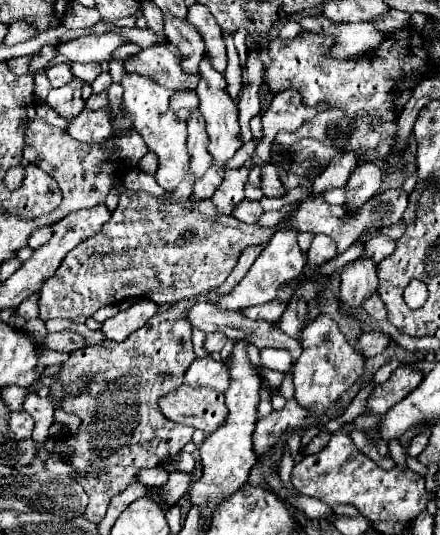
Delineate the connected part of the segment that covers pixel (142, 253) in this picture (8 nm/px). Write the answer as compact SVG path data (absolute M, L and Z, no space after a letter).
M123 174L115 178L113 188L117 190L119 206L113 212L111 220L105 222L95 236L75 246L73 252L69 252L63 258L55 274L49 280L45 280L39 292L41 296L39 318L43 322L47 322L49 318L71 318L71 320L75 316L89 318L101 306L121 302L129 296L141 296L153 302L179 302L203 294L211 288L221 286L227 280L243 248L251 244L269 242L275 232L275 228L257 228L257 224L245 224L235 220L233 216L225 216L225 220L217 220L217 216L213 216L213 204L209 204L209 200L197 204L189 204L189 200L167 204L165 200L169 192L165 192L161 198L153 198L145 192L133 192L125 188Z

